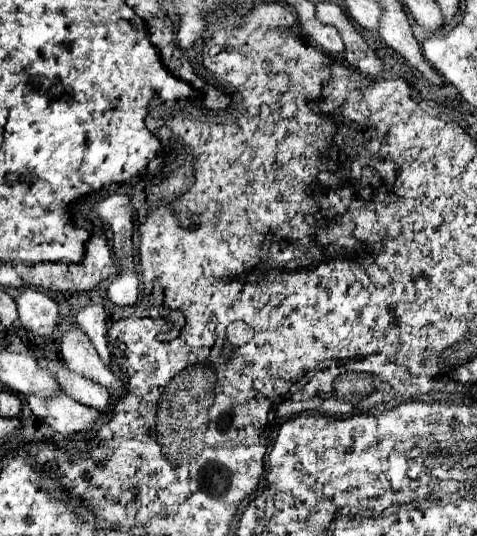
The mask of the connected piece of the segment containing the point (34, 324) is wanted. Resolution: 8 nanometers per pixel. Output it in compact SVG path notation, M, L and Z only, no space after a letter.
M26 288L20 292L20 296L16 298L16 304L18 304L18 324L24 326L26 330L30 330L32 334L36 336L50 336L58 326L60 326L60 312L58 312L58 306L56 302L44 294L44 292L38 292L36 288Z

